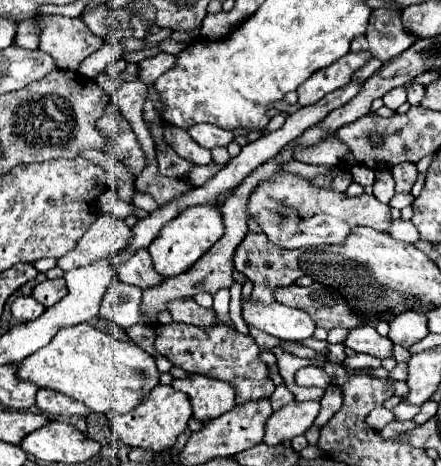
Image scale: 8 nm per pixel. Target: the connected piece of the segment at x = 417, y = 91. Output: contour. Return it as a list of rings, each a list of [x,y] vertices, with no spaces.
[[[410,80],[410,82],[406,82],[406,92],[408,92],[408,102],[412,106],[418,106],[424,96],[424,86],[418,84],[416,80]]]

